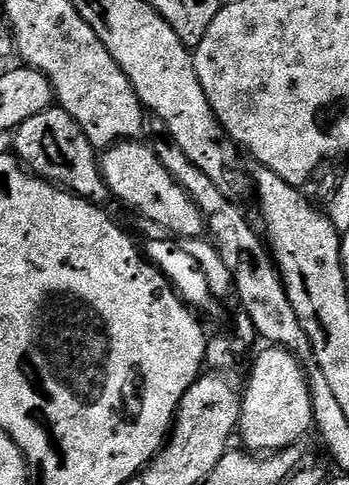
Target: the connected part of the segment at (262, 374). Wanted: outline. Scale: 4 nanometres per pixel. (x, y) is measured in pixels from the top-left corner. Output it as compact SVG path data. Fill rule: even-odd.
M265 348L265 351L253 362L253 371L249 374L249 383L243 386L241 399L241 421L239 438L242 438L244 449L249 452L280 452L296 447L297 441L305 433L312 431L313 409L311 408L311 392L309 380L305 376L305 368L293 354L280 348Z

